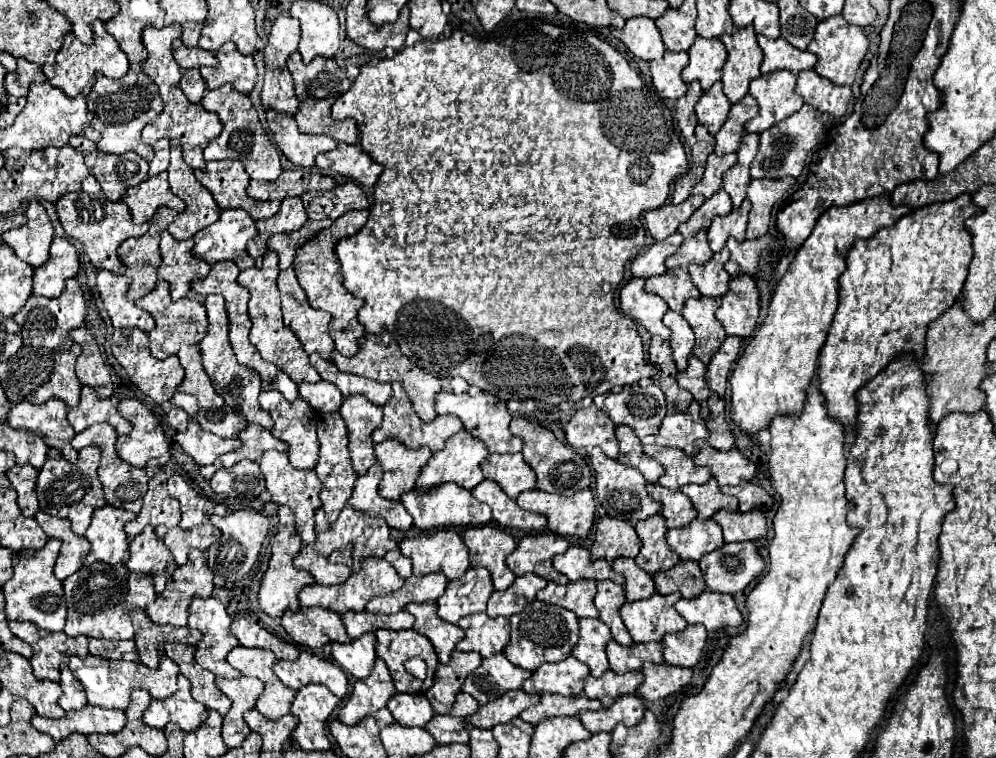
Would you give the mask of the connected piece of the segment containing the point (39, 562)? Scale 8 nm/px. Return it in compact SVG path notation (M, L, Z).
M48 539L42 549L24 549L14 553L14 575L2 587L6 595L6 615L10 621L30 621L48 631L62 631L66 623L66 601L62 581L54 577L54 563L60 551L58 539Z

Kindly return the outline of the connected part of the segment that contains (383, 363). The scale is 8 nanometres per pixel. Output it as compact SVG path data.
M380 333L380 335L368 335L368 337L364 337L362 339L362 349L360 349L360 353L358 355L354 355L354 357L344 357L344 355L340 355L338 351L334 351L334 365L340 369L340 371L346 371L346 373L354 373L354 375L362 375L362 377L372 377L374 381L398 381L404 389L406 389L406 393L408 393L408 397L410 397L410 401L412 401L412 407L414 407L414 411L418 413L418 417L422 419L422 421L432 421L432 419L436 419L436 411L434 411L434 407L436 407L436 395L440 393L440 379L438 377L434 377L434 375L430 375L430 373L426 373L426 371L422 371L420 367L416 367L408 357L404 357L402 355L402 351L400 351L400 347L398 347L398 343L392 339L392 335L388 335L388 333Z

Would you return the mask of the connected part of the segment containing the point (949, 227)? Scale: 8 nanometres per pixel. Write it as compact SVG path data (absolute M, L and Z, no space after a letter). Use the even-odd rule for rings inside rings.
M962 193L952 201L914 209L912 213L900 217L900 221L892 227L876 231L870 239L856 239L856 243L848 249L846 271L840 277L840 303L832 319L828 339L818 357L818 377L820 389L826 395L828 413L844 425L850 437L856 429L856 391L874 379L892 359L896 359L896 355L914 353L922 357L928 325L960 295L968 275L968 263L972 261L972 243L968 243L964 221L974 215L980 215L980 207L972 203L968 193Z

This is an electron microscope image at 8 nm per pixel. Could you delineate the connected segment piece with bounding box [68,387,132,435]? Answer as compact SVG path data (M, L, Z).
M82 387L80 403L68 411L68 421L76 429L76 433L84 431L94 423L110 423L118 435L128 435L132 425L118 413L110 399L98 399L98 395L90 387Z

